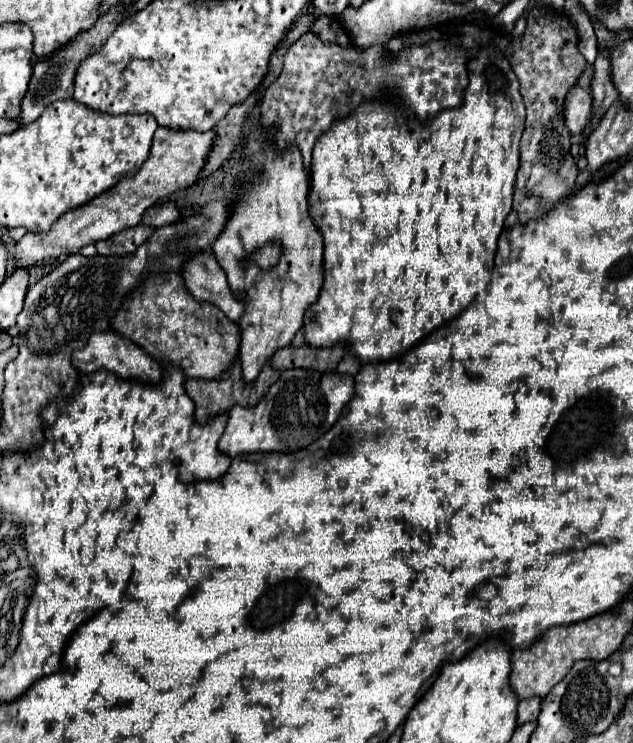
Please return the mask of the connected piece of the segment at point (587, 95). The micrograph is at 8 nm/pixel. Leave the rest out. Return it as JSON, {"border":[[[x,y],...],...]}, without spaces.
{"border":[[[574,86],[564,104],[564,118],[568,120],[568,128],[572,134],[584,130],[592,120],[592,90]]]}

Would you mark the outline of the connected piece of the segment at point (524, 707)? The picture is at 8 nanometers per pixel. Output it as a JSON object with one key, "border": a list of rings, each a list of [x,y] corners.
{"border":[[[540,696],[520,700],[520,706],[518,706],[518,724],[526,724],[530,720],[536,720],[538,714],[540,714],[540,702],[542,702]]]}

